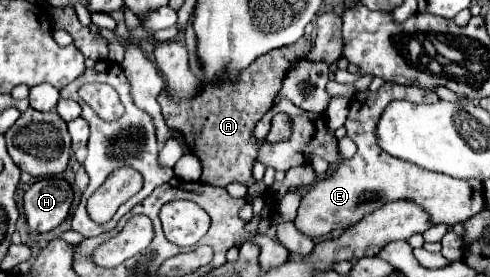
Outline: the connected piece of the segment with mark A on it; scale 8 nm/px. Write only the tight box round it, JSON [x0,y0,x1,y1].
[158,37,310,187]

